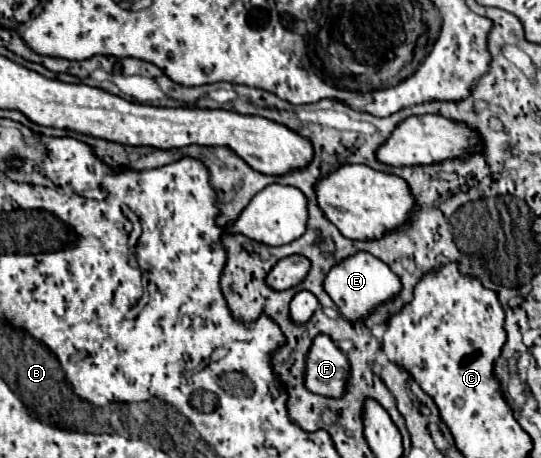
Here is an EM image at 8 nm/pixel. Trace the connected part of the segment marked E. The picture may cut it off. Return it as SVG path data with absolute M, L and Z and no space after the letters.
M356 252L352 256L340 260L340 264L334 264L330 268L330 272L324 278L324 290L334 300L340 314L354 322L354 320L366 318L378 304L382 304L384 300L390 300L394 294L398 294L400 278L376 256L372 256L368 252Z

